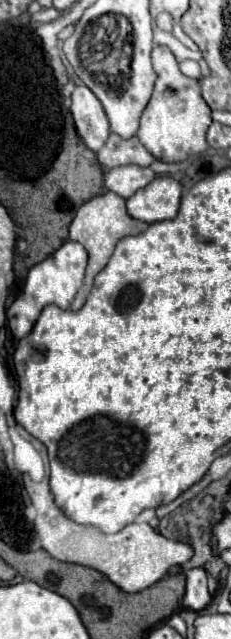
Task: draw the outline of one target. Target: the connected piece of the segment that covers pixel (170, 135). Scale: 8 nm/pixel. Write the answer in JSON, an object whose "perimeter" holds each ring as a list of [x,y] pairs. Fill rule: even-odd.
{"perimeter":[[[155,47],[151,57],[157,73],[157,83],[155,83],[151,101],[141,115],[137,137],[139,141],[143,141],[143,147],[155,159],[165,163],[179,163],[207,149],[205,133],[207,133],[207,127],[211,125],[211,109],[201,97],[199,81],[189,79],[179,71],[177,61],[167,47]]]}

